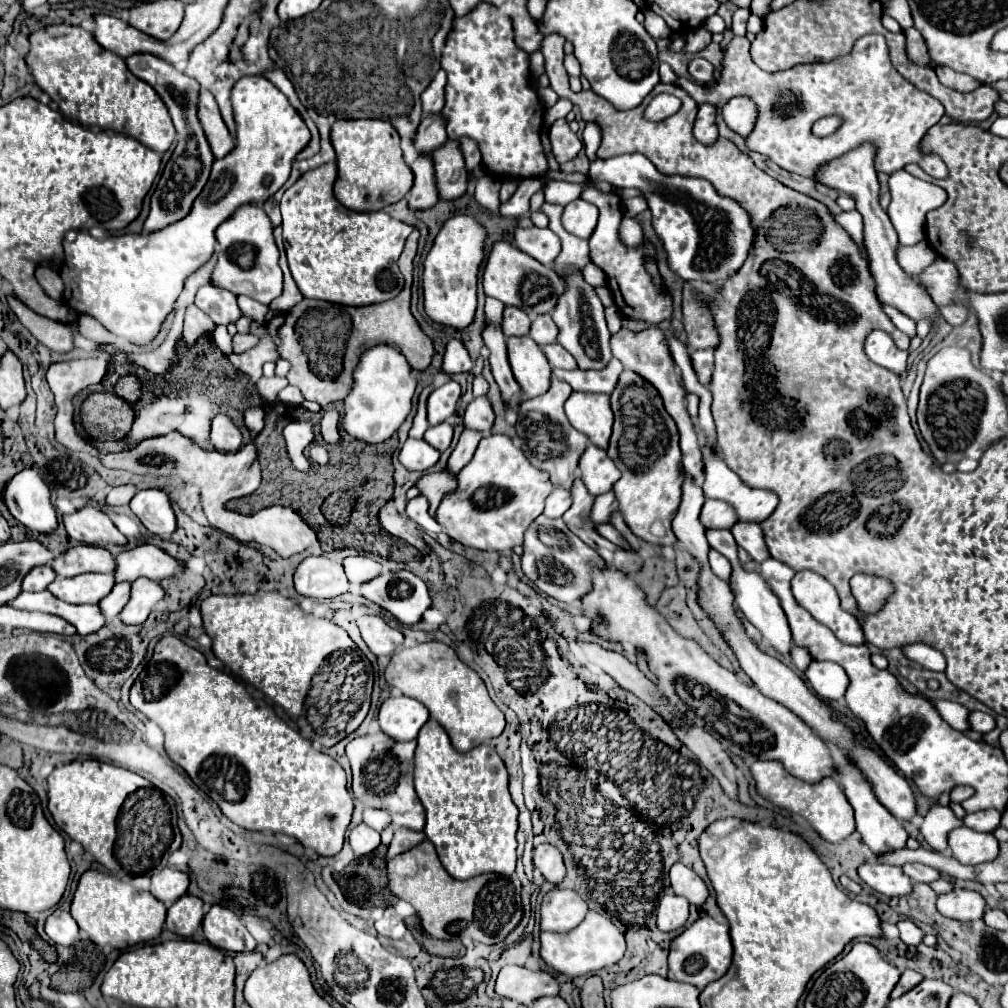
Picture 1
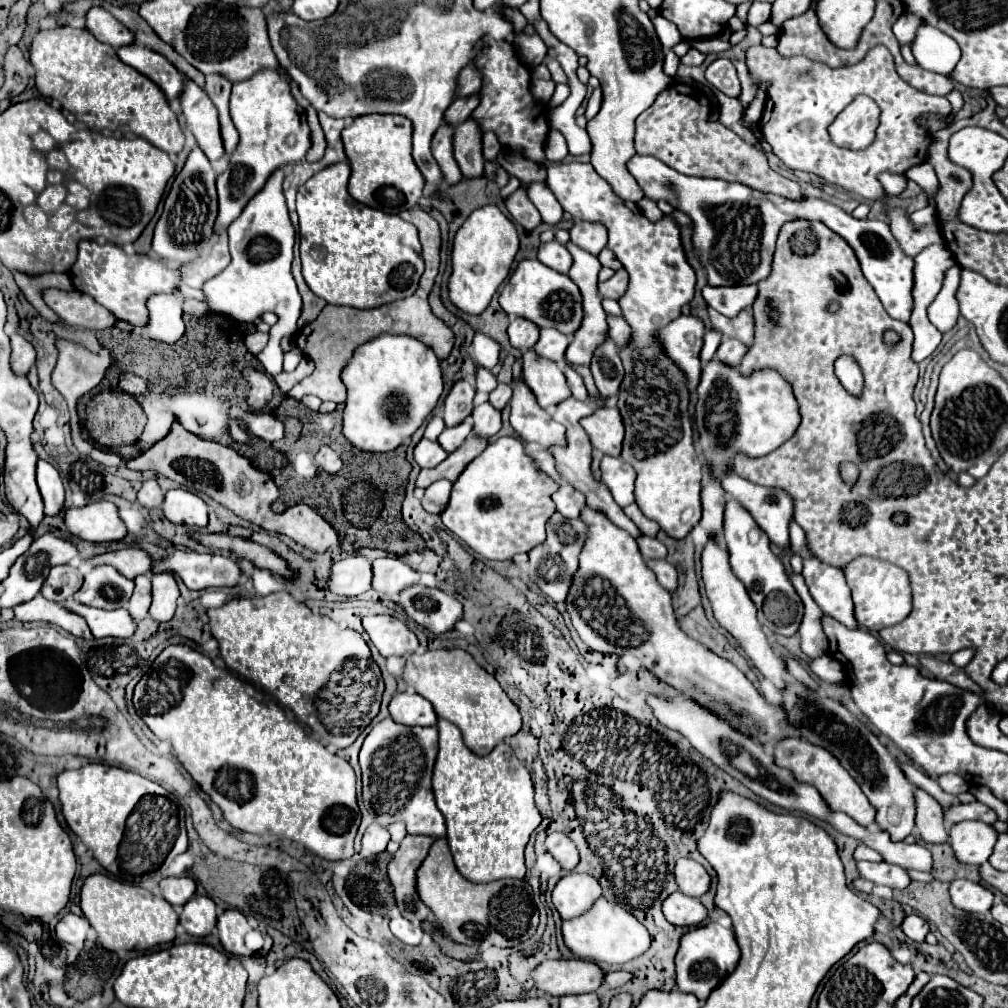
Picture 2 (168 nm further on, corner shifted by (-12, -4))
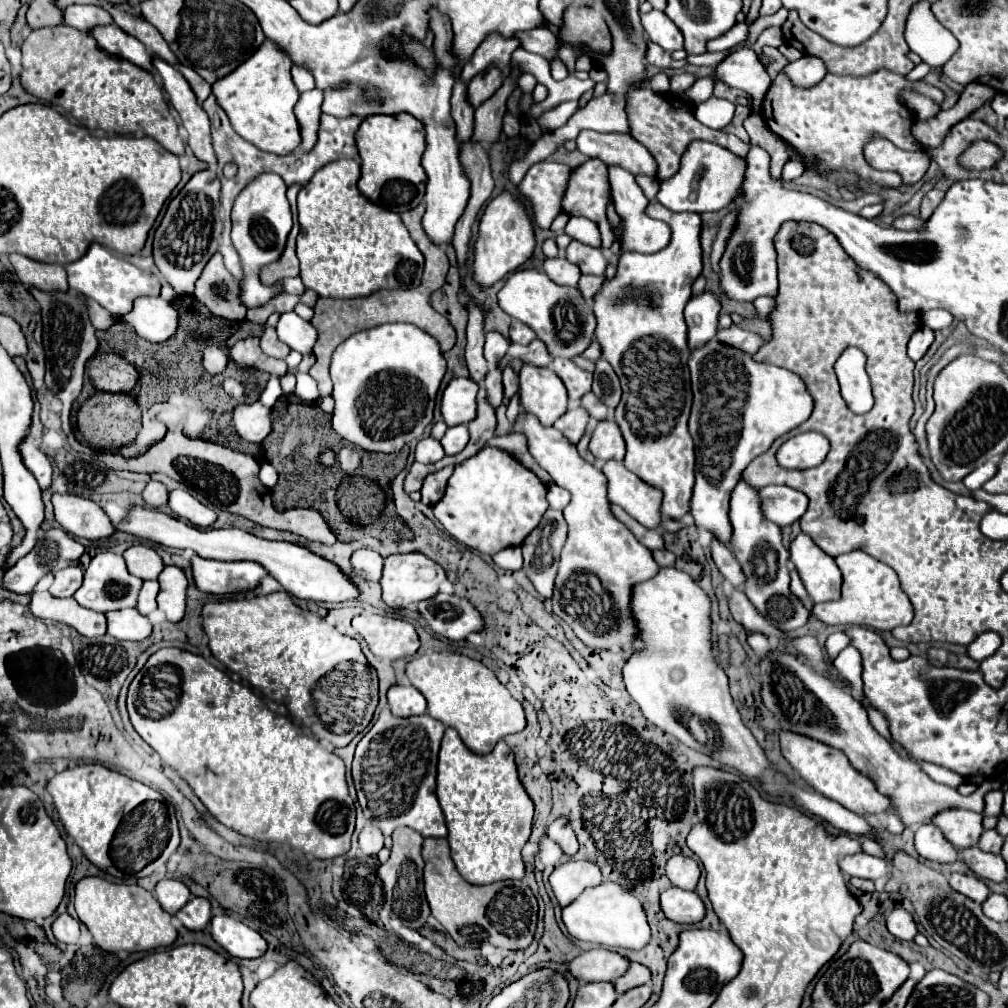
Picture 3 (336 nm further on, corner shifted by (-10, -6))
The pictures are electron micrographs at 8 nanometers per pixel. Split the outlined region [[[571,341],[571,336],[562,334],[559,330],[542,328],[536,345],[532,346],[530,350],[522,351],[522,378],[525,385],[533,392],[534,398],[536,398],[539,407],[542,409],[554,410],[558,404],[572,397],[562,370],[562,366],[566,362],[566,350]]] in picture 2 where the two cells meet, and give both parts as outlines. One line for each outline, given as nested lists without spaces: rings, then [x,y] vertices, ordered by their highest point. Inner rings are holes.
[[[542,328],[536,345],[532,346],[532,349],[541,358],[547,358],[547,360],[563,366],[566,362],[566,350],[571,341],[571,336],[562,334],[559,330]]]
[[[533,349],[522,351],[521,360],[522,378],[533,392],[539,407],[551,411],[572,397],[560,364],[541,358]]]

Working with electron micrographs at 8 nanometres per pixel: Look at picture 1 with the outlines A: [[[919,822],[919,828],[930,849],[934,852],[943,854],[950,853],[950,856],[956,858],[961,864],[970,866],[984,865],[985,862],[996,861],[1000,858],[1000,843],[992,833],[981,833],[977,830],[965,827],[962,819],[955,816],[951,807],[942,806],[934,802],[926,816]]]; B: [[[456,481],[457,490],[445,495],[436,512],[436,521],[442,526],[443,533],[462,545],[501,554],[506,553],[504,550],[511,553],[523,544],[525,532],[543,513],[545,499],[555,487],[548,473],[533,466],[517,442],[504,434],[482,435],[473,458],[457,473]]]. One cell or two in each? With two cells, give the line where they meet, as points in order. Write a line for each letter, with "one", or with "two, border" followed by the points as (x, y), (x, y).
A: two, border (964, 826), (957, 827), (948, 835), (947, 849), (949, 851)
B: one

